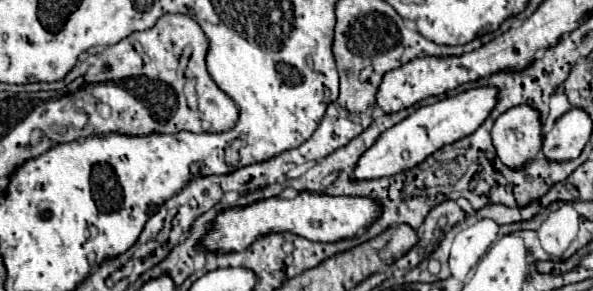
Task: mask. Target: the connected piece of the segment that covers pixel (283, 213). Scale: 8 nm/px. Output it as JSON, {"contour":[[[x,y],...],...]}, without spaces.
{"contour":[[[299,192],[293,200],[281,196],[261,200],[245,208],[233,208],[217,216],[213,228],[205,234],[203,248],[213,252],[245,250],[257,236],[269,232],[293,232],[313,242],[339,242],[355,238],[361,228],[369,228],[383,212],[383,206],[373,198],[357,196],[325,196],[317,192]]]}

